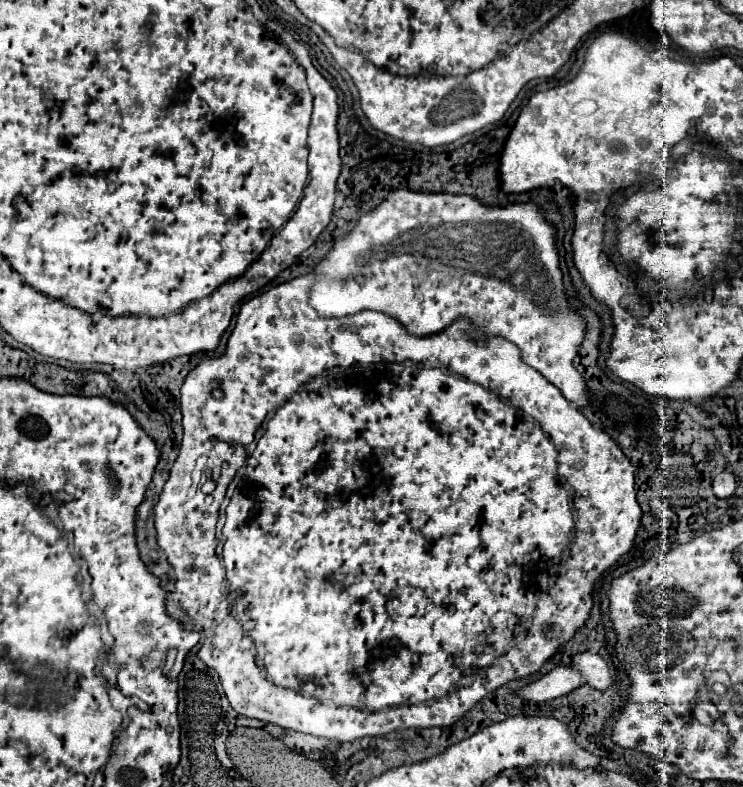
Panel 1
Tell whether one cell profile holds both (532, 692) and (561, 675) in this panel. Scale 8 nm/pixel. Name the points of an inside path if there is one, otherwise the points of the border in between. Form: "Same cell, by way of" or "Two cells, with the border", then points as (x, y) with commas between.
Same cell, by way of (541, 694)

